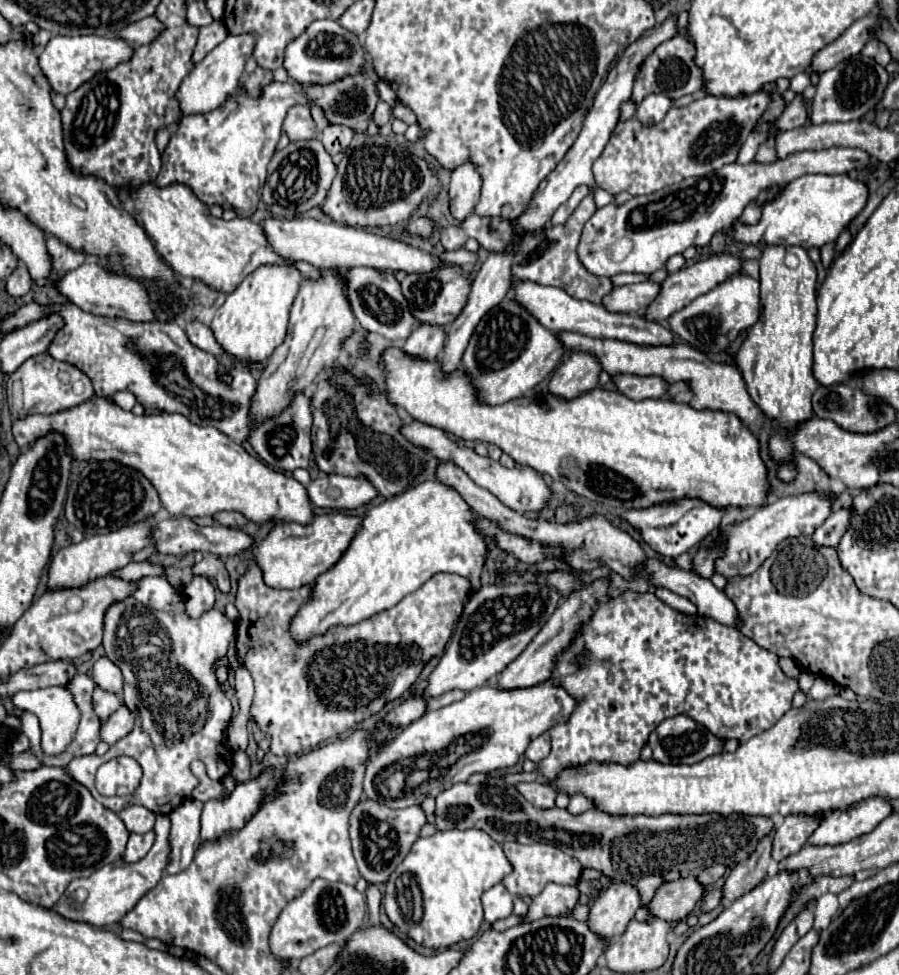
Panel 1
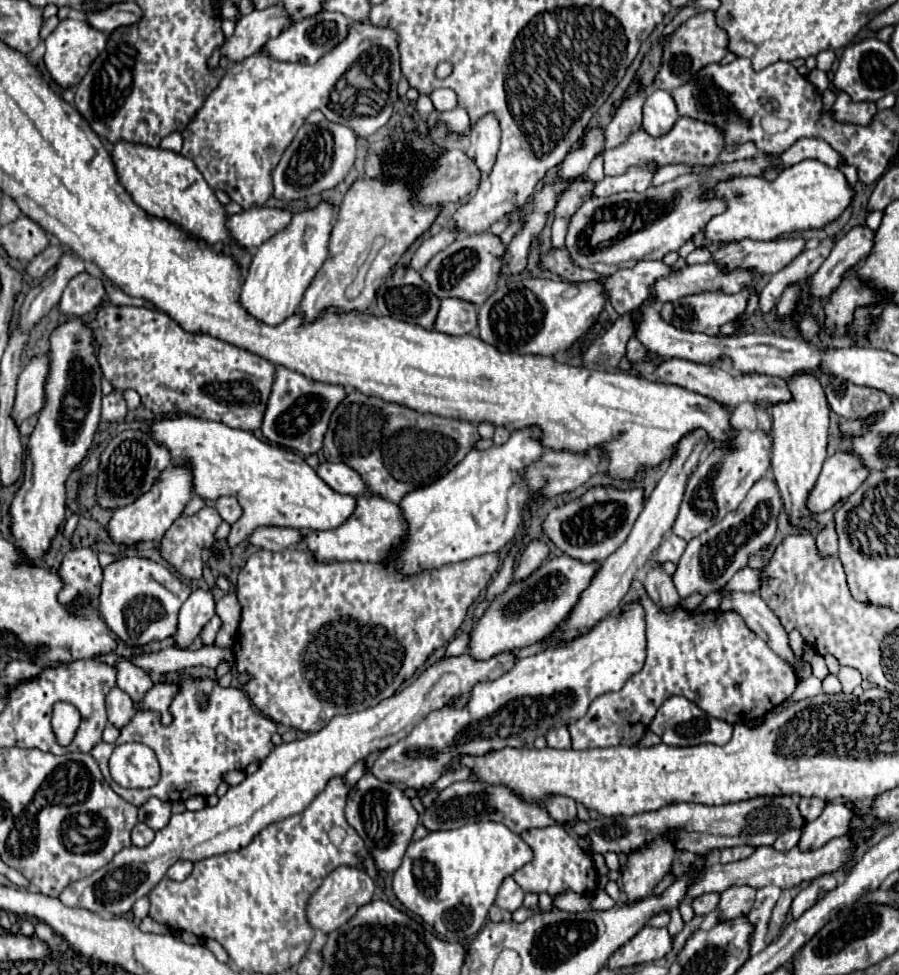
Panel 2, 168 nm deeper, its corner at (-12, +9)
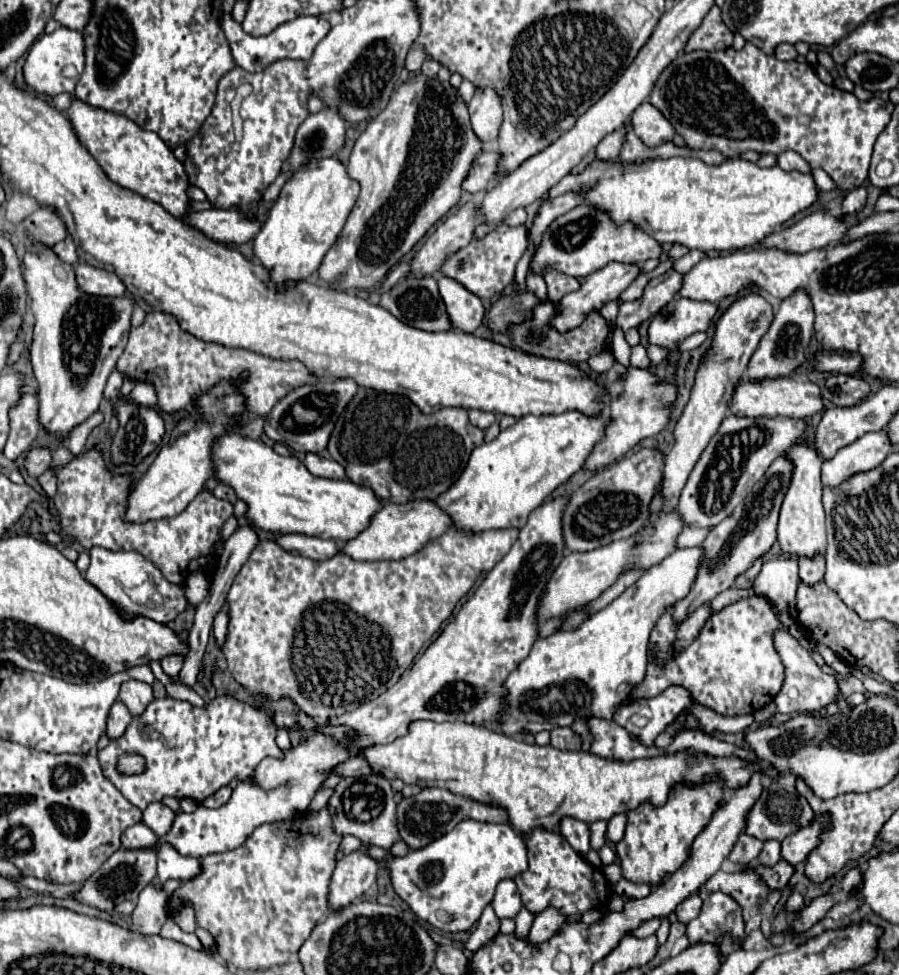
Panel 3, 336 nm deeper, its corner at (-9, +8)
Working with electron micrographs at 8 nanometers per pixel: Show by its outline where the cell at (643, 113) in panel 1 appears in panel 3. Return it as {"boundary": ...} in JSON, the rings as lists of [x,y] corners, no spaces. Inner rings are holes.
{"boundary":[[[643,102],[633,112],[631,122],[633,122],[635,134],[647,146],[659,146],[663,142],[673,140],[675,136],[675,128],[669,124],[669,120],[665,120],[665,116],[661,116],[661,112],[657,112],[657,108],[653,108],[653,104],[649,102]]]}

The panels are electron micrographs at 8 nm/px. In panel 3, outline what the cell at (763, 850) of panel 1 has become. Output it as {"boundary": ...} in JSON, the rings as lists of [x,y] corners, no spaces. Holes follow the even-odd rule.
{"boundary":[[[713,892],[705,898],[701,914],[687,924],[687,936],[691,944],[713,942],[721,948],[721,956],[727,958],[733,950],[743,946],[743,914],[741,906],[725,892]]]}

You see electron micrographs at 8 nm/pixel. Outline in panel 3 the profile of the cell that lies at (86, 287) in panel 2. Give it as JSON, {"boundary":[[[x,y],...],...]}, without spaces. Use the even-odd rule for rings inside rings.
{"boundary":[[[85,262],[75,266],[75,280],[81,292],[89,296],[123,296],[125,294],[125,286],[113,272],[93,268]]]}

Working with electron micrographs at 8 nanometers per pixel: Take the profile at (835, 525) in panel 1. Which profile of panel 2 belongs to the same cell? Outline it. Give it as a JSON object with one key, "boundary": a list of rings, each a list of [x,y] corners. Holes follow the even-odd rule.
{"boundary":[[[828,523],[824,527],[824,531],[820,531],[816,535],[816,549],[822,557],[828,557],[828,555],[834,555],[838,551],[838,543],[836,543],[836,531],[832,527],[832,523]]]}

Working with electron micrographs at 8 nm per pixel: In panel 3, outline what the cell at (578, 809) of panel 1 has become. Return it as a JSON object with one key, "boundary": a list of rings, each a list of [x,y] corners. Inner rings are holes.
{"boundary":[[[603,820],[599,822],[593,822],[591,826],[591,848],[593,850],[600,850],[605,844],[605,830],[607,830],[607,824]]]}

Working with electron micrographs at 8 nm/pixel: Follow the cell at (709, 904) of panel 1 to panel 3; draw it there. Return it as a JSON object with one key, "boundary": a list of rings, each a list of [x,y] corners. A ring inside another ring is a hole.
{"boundary":[[[697,894],[685,898],[685,900],[677,906],[677,910],[675,910],[679,922],[685,922],[685,924],[687,924],[687,922],[691,922],[693,918],[697,918],[699,912],[701,912],[701,904],[703,904],[703,900],[701,900]]]}

